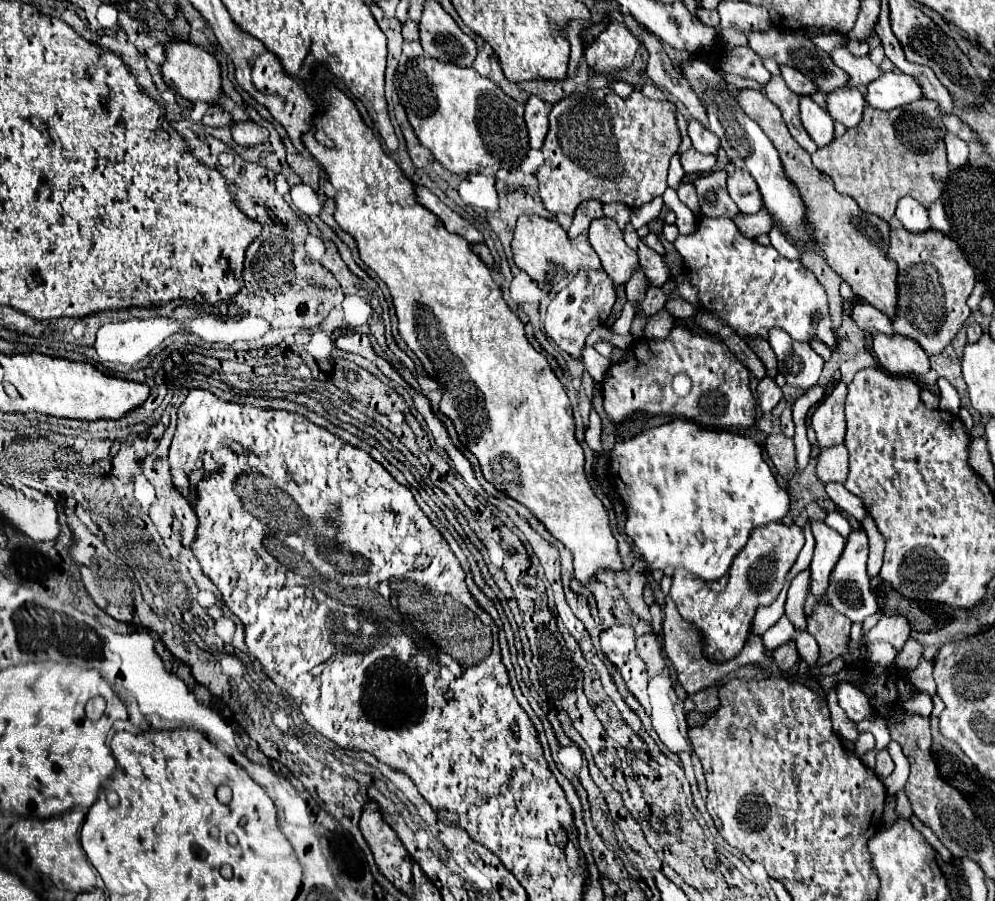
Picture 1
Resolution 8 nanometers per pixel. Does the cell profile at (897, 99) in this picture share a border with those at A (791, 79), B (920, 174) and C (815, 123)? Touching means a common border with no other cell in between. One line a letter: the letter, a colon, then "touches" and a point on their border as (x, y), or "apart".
A: apart
B: touches (894, 107)
C: apart

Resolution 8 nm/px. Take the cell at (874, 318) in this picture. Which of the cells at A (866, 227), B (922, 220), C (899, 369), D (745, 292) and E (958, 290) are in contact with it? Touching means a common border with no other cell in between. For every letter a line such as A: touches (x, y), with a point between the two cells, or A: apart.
A: touches (877, 309)
B: apart
C: touches (884, 335)
D: apart
E: touches (892, 326)

